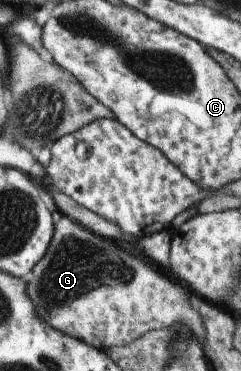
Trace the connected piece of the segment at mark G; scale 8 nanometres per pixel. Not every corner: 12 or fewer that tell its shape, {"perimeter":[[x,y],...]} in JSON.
{"perimeter":[[55,217],[26,292],[97,349],[175,322],[189,291],[112,237]]}

